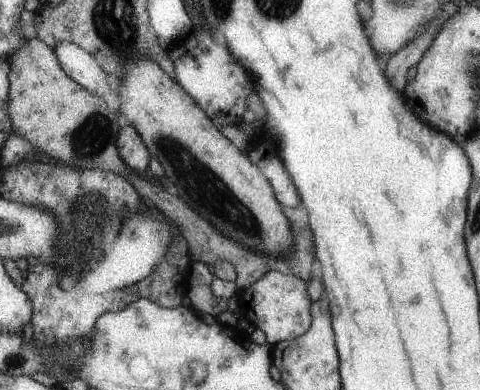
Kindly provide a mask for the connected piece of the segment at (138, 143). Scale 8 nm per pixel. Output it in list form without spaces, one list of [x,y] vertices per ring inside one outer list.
[[[126,123],[119,129],[118,153],[126,166],[132,171],[141,173],[148,168],[147,164],[151,157],[150,151],[143,144],[138,129]]]

